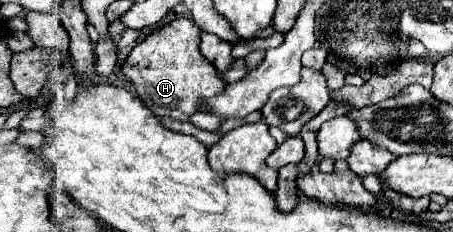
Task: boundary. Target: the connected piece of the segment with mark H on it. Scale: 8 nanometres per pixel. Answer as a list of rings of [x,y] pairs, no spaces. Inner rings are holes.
[[[176,18],[136,44],[122,64],[124,76],[134,84],[140,100],[156,116],[188,122],[194,112],[200,112],[204,100],[224,90],[218,70],[214,70],[214,66],[200,54],[198,44],[200,28],[196,28],[196,24],[188,18]]]

